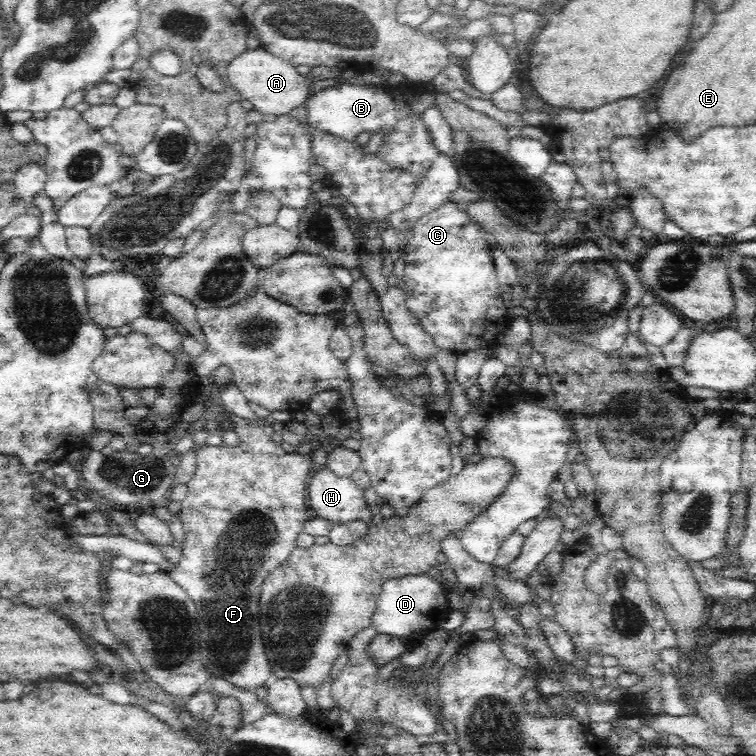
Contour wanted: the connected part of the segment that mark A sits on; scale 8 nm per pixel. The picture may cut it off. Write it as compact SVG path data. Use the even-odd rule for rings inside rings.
M251 48L245 54L238 55L228 66L227 80L243 100L252 103L253 110L277 117L290 115L292 110L304 105L316 92L315 84L306 75L303 76L292 64L263 48Z

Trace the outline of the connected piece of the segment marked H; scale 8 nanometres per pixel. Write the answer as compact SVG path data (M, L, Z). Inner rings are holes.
M328 465L316 466L307 484L306 503L320 518L329 520L336 526L355 520L371 522L376 520L376 512L365 503L363 491L356 486L351 477L339 477Z

